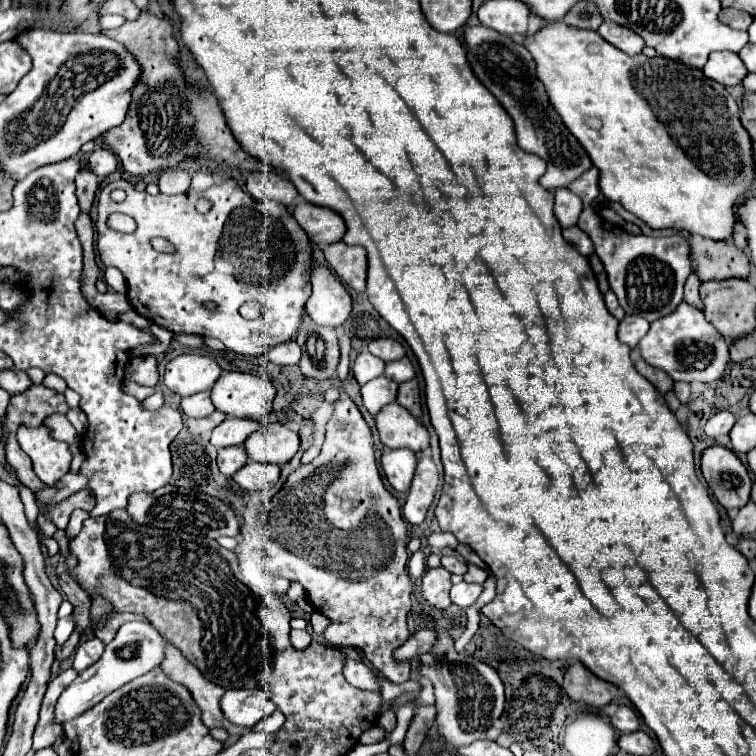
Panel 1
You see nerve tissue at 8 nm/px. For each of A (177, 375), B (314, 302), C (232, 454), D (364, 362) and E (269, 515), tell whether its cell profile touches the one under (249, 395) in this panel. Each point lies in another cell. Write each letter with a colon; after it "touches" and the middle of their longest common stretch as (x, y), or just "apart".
A: touches (215, 381)
B: apart
C: apart
D: apart
E: apart

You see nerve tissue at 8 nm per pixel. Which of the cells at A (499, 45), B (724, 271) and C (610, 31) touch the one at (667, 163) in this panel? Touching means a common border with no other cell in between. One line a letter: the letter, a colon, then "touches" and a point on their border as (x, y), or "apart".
A: touches (553, 107)
B: touches (710, 238)
C: touches (615, 46)

